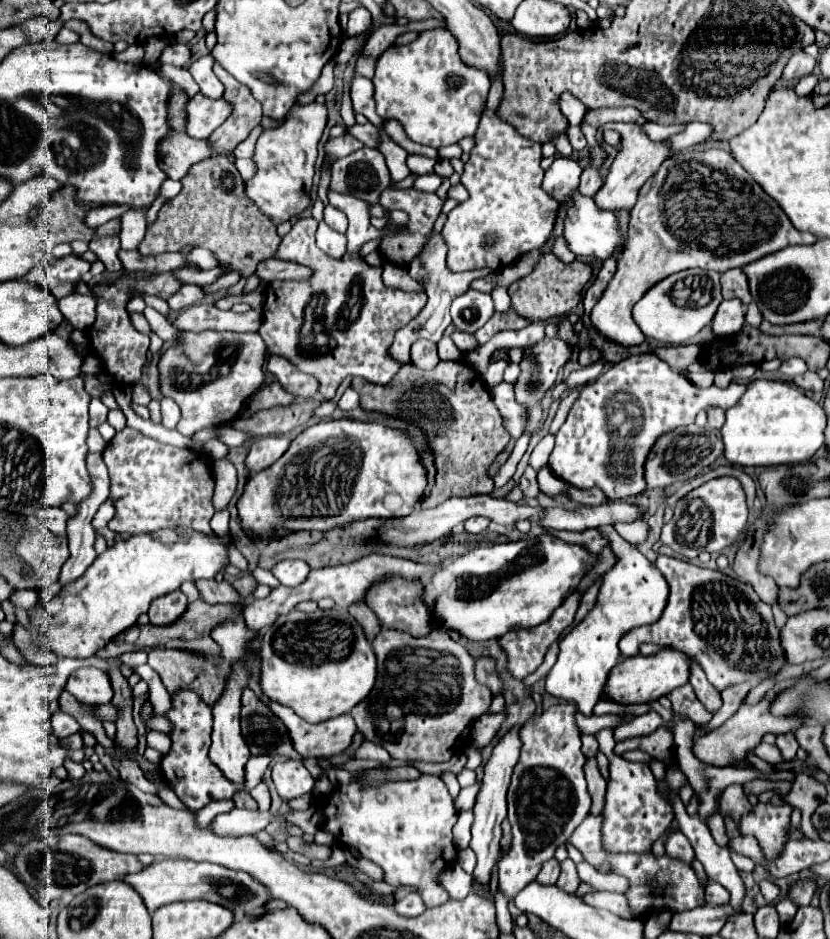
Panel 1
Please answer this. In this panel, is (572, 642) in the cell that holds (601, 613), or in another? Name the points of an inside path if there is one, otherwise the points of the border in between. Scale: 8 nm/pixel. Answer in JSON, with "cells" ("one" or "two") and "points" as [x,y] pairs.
{"cells":"one","points":[[591,632]]}

